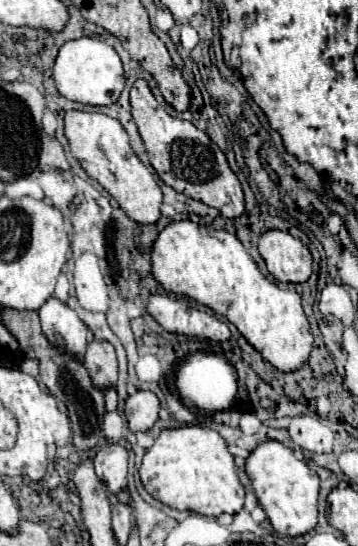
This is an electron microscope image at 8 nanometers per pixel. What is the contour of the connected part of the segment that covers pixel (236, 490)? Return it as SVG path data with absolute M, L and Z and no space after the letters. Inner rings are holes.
M191 425L161 431L153 447L145 453L139 475L143 487L153 499L177 511L195 511L207 517L219 517L221 513L239 513L243 509L245 489L239 481L227 441L207 427Z

